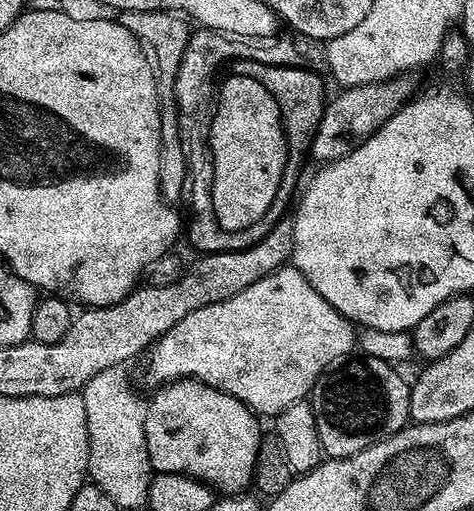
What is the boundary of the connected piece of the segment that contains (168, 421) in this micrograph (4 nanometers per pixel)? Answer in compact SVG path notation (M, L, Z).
M182 379L160 386L147 401L147 455L159 473L188 475L221 495L241 495L253 485L263 430L258 414L239 399L202 381Z

